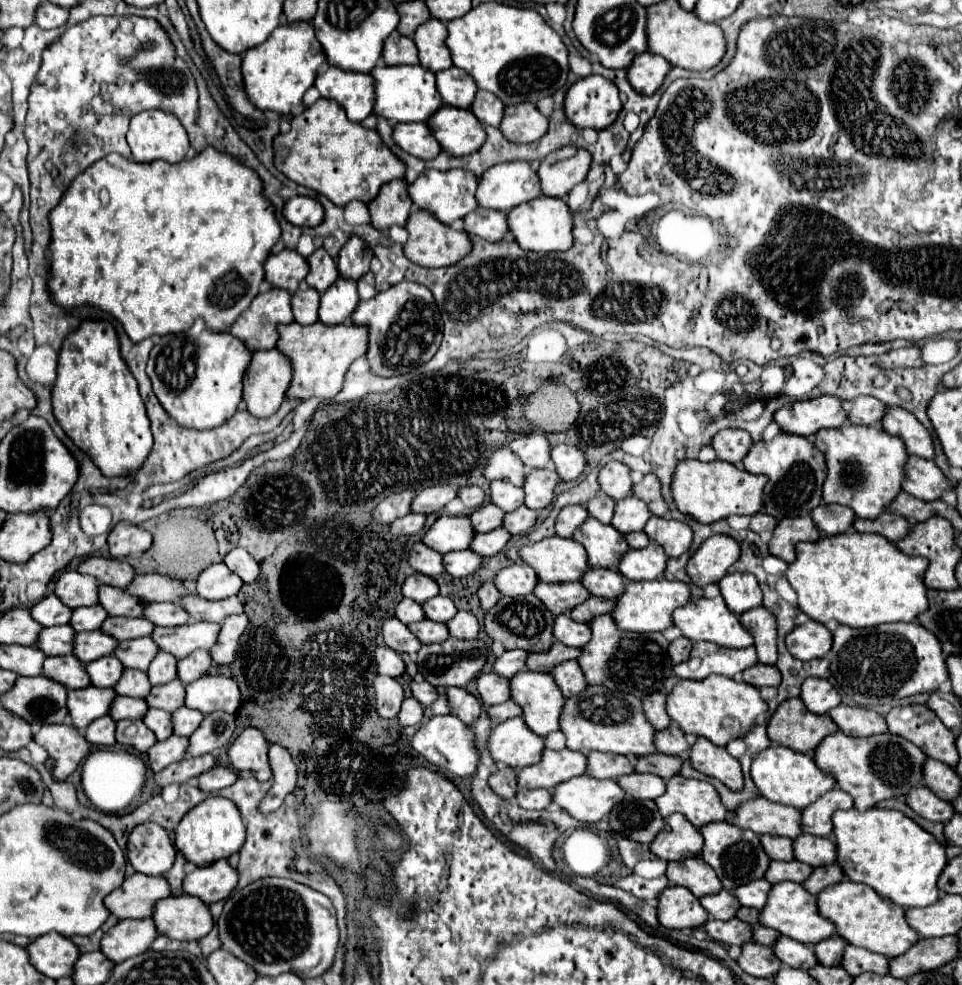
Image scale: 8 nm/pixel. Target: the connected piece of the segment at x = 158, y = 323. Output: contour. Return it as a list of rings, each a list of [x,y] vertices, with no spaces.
[[[212,147],[204,149],[194,159],[184,159],[176,165],[166,163],[166,161],[134,163],[134,161],[124,159],[118,153],[112,153],[100,161],[92,163],[92,167],[84,169],[80,175],[76,175],[76,179],[64,193],[64,199],[60,199],[60,203],[50,211],[50,227],[52,227],[52,231],[50,231],[52,243],[48,247],[48,267],[50,267],[48,291],[50,291],[52,301],[64,313],[70,313],[78,307],[94,307],[94,309],[110,313],[112,317],[116,317],[122,323],[122,327],[124,327],[126,335],[132,339],[132,343],[140,343],[154,335],[162,337],[162,335],[188,331],[188,327],[192,327],[192,323],[196,319],[204,319],[204,323],[212,331],[228,331],[230,325],[250,307],[252,299],[258,295],[258,287],[264,281],[262,263],[268,257],[274,243],[280,239],[280,225],[276,221],[274,207],[262,197],[260,177],[252,169],[234,161],[230,155],[220,153]]]

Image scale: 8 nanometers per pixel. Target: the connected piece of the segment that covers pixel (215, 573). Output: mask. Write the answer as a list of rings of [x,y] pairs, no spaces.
[[[216,563],[204,569],[196,581],[196,591],[202,599],[208,601],[220,601],[232,595],[238,595],[244,581],[232,573],[226,563]]]

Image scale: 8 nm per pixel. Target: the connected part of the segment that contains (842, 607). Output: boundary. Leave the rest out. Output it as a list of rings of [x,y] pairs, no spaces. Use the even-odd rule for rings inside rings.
[[[848,531],[832,537],[822,537],[814,543],[798,543],[796,545],[796,561],[790,563],[786,571],[786,579],[798,595],[798,607],[810,619],[818,623],[836,621],[840,625],[864,629],[876,627],[880,623],[896,623],[896,621],[916,621],[920,611],[928,609],[928,597],[924,587],[924,571],[928,569],[928,561],[920,557],[910,557],[900,553],[900,549],[876,533],[858,533]]]

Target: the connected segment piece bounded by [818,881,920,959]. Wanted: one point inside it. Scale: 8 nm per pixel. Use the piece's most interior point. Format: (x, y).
(863, 919)

